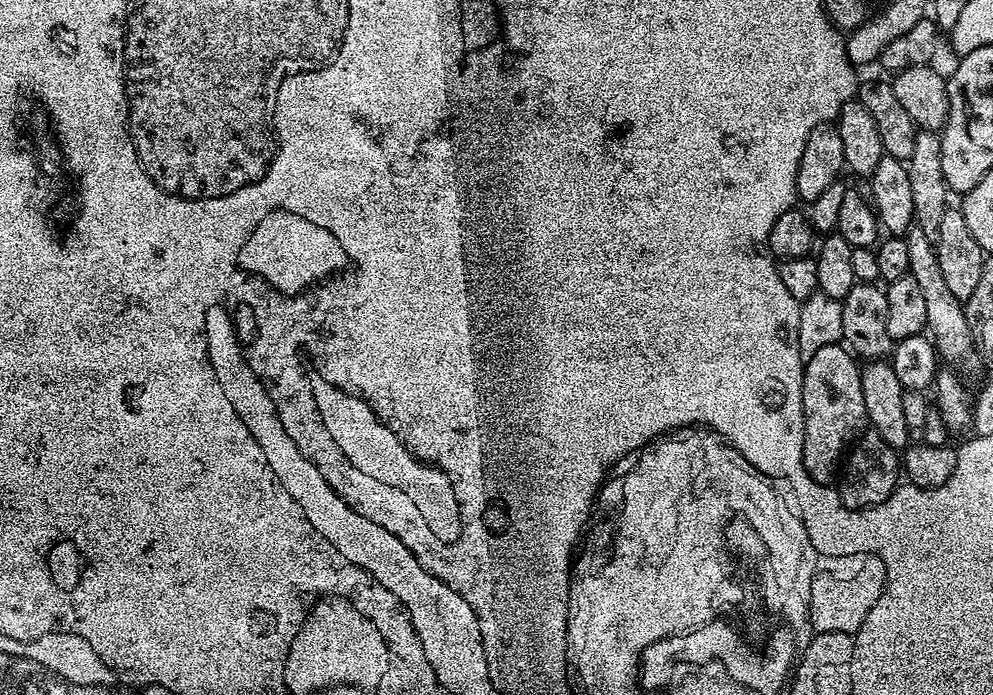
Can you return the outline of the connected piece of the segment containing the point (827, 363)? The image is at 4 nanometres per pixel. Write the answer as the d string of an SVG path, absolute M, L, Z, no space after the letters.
M843 343L822 346L822 350L814 350L814 354L805 359L802 378L804 465L810 478L819 484L831 485L837 479L848 449L869 427L860 370L857 357Z

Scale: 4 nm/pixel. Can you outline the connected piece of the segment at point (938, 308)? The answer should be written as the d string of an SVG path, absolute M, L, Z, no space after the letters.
M912 226L906 233L906 247L910 253L910 275L922 286L922 295L926 301L926 314L928 315L927 335L935 344L941 357L947 358L954 364L964 364L974 356L974 341L968 319L964 313L964 304L946 287L942 279L942 270L938 266L936 246L933 237L927 236L922 229Z

